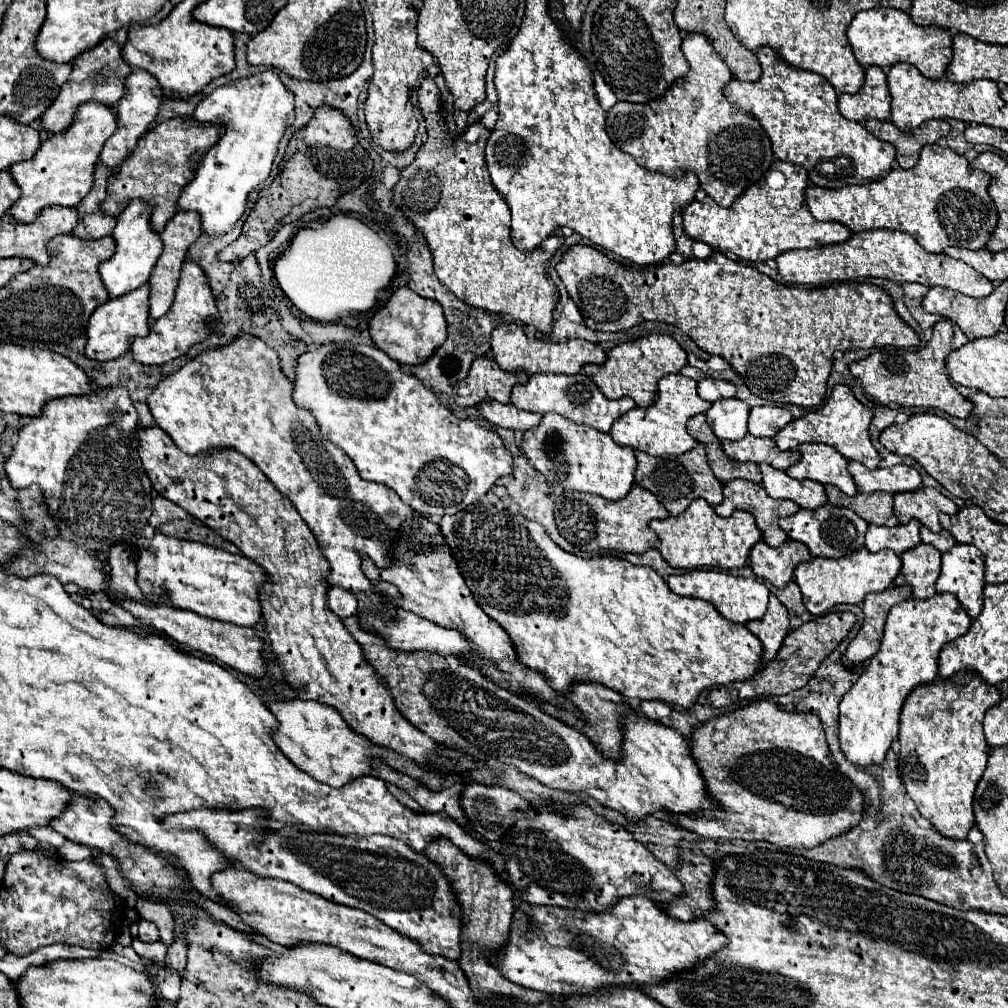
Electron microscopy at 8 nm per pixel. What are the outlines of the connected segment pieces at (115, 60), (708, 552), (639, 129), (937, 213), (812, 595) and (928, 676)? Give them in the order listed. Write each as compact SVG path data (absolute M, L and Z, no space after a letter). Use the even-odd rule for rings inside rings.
M106 38L102 40L98 46L94 46L92 50L84 50L82 54L78 54L72 62L72 74L70 78L64 82L64 86L58 92L58 98L52 102L52 106L40 116L42 122L42 130L52 136L58 132L64 132L70 124L70 118L74 116L74 110L82 104L82 102L100 102L104 106L116 106L118 100L124 94L124 80L130 74L130 66L122 60L120 54L120 46L112 40Z
M694 500L682 516L670 516L664 520L650 522L650 528L660 538L660 552L664 560L674 568L694 570L694 568L716 568L732 570L748 564L748 554L756 542L762 540L762 534L756 526L756 520L746 510L736 510L732 516L722 518L714 508L704 500Z
M686 34L682 52L690 64L686 78L654 102L618 102L606 114L606 132L614 146L630 154L642 168L672 178L690 170L716 204L730 208L770 170L774 162L770 140L756 118L726 100L724 86L732 80L732 74L710 42L702 34Z
M932 144L932 146L922 148L918 164L910 170L894 168L882 180L868 182L862 186L846 186L840 190L808 186L806 202L816 220L834 220L834 222L846 224L852 232L864 232L864 230L876 230L876 228L902 230L902 232L912 234L926 252L934 252L934 254L944 252L948 246L980 250L980 248L986 248L986 244L990 242L998 226L998 208L988 194L990 178L992 178L990 174L972 168L970 162L964 156L956 154L954 150L942 148L940 144Z
M860 548L844 558L812 558L794 570L794 580L802 590L804 606L812 616L820 616L838 604L860 604L868 592L884 592L900 572L900 558L892 550L870 552Z
M936 594L928 600L904 600L902 604L896 604L888 612L884 638L880 644L880 650L870 658L868 666L864 668L858 682L848 690L848 694L840 702L840 748L848 762L856 766L872 766L882 764L886 758L886 752L890 750L892 742L898 738L898 718L900 710L908 698L908 694L922 686L930 684L938 676L938 652L946 642L956 640L958 636L964 636L968 632L968 626L972 624L972 618L966 616L960 602L952 594Z

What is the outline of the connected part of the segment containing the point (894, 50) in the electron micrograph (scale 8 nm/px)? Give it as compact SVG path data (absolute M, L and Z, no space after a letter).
M878 6L872 10L858 12L848 28L848 40L852 44L854 56L862 66L880 66L890 68L896 62L906 62L916 66L926 78L938 80L944 76L952 60L952 40L954 36L946 28L918 26L910 16L896 8Z

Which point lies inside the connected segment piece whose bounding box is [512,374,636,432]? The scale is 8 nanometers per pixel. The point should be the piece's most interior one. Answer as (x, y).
(577, 398)

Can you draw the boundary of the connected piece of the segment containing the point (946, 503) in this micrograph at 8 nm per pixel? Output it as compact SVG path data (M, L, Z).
M918 488L914 492L904 492L894 496L894 514L900 522L908 524L912 518L920 520L932 532L940 532L938 514L958 514L958 506L934 488Z

